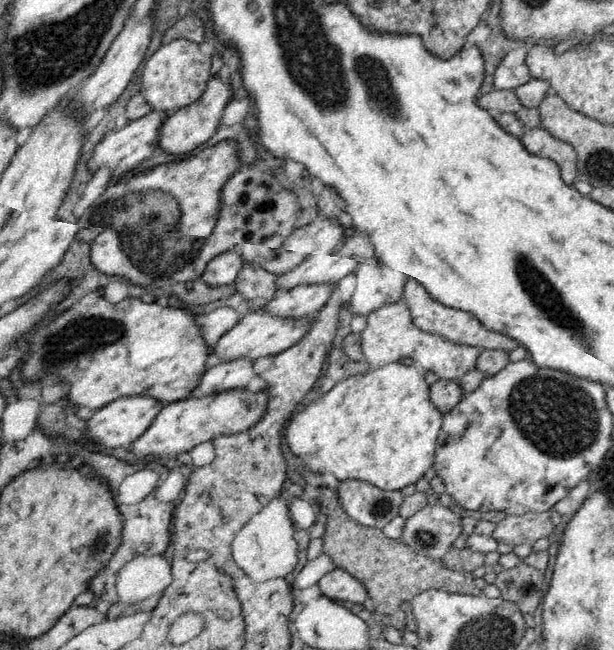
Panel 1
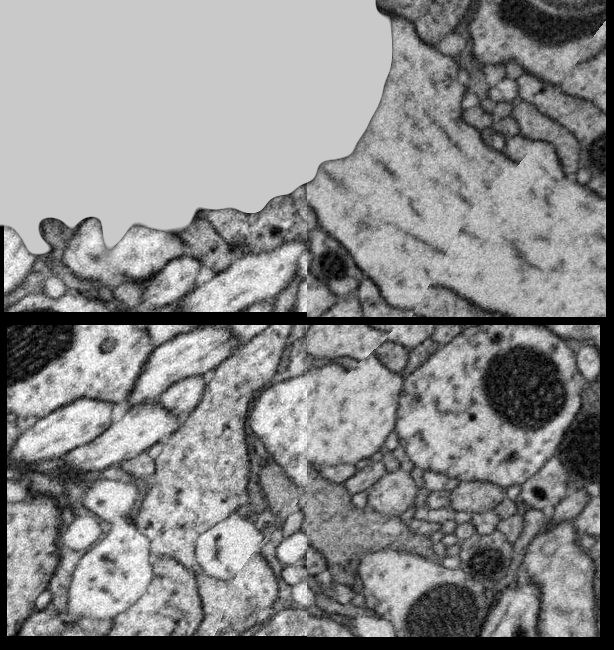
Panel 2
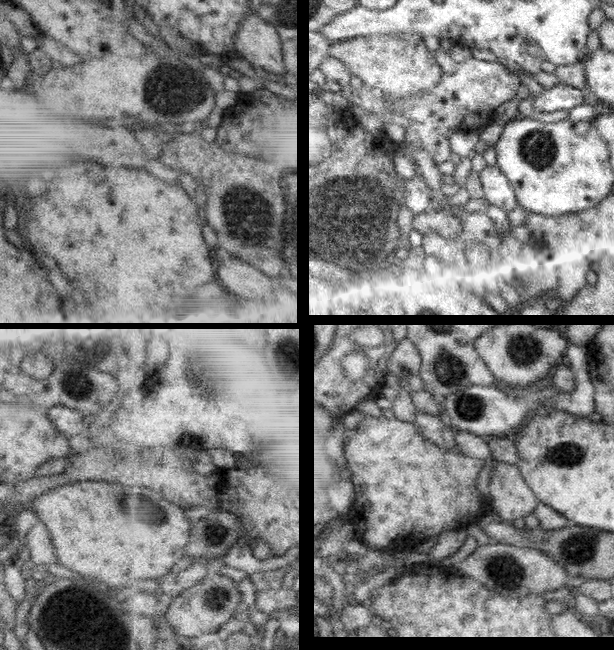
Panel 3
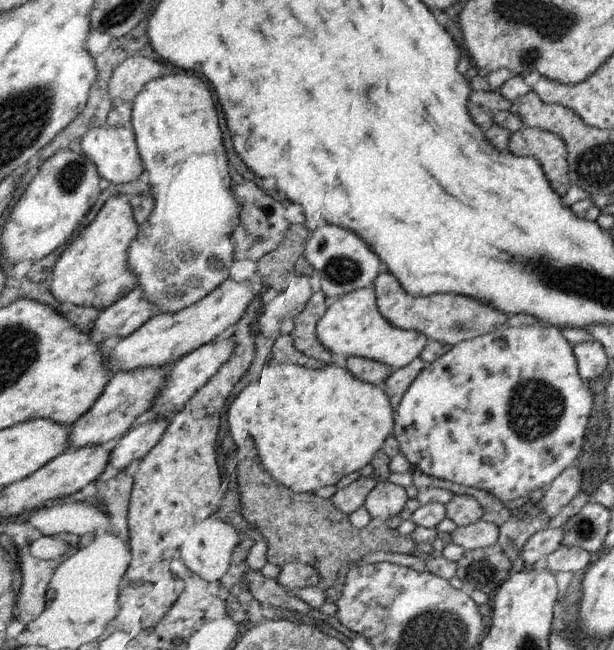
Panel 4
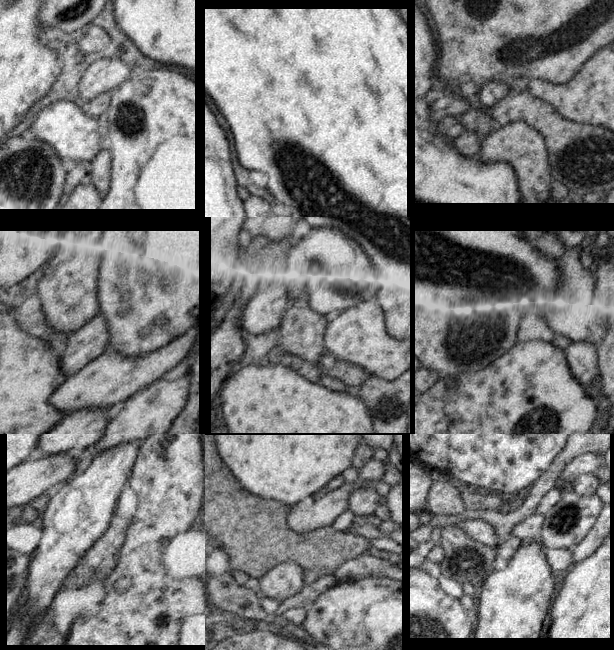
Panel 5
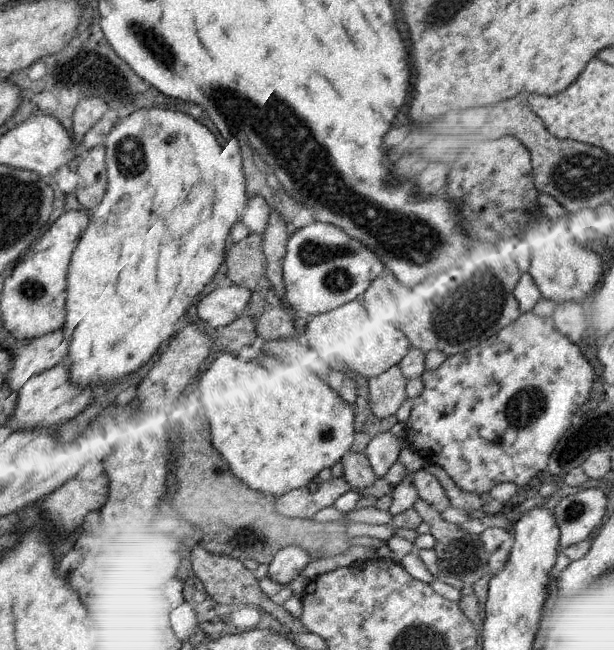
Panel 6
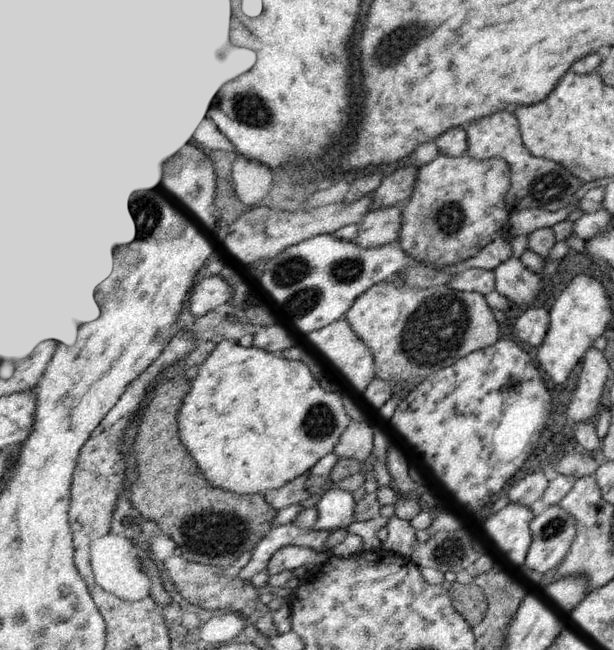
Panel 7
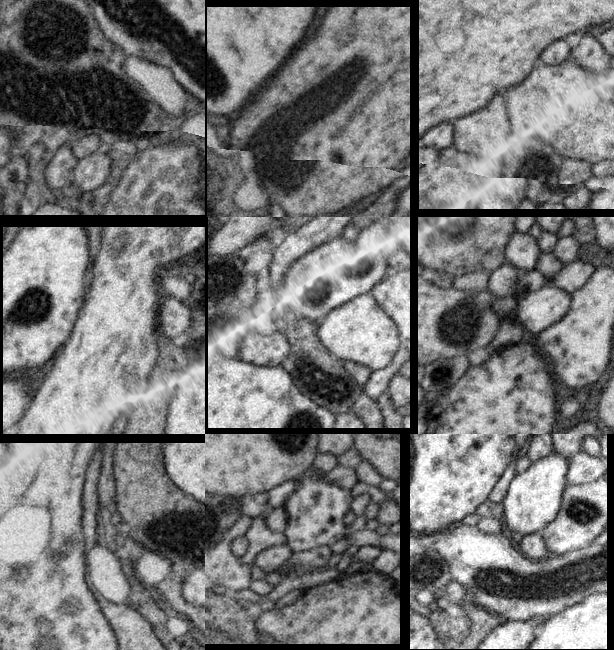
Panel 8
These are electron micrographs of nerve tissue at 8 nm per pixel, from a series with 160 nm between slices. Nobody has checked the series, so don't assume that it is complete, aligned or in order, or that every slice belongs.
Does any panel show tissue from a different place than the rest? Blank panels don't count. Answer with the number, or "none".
3

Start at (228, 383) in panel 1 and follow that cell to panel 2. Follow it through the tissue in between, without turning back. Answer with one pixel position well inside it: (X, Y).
(182, 398)

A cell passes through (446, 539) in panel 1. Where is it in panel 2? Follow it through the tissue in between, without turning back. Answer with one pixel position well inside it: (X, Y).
(395, 494)

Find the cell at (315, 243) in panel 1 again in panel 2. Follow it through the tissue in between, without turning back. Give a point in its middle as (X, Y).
(260, 277)

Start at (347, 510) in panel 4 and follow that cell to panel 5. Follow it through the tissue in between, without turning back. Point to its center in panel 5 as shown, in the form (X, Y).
(324, 513)

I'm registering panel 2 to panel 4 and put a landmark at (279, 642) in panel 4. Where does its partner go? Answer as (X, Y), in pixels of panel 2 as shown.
(289, 624)

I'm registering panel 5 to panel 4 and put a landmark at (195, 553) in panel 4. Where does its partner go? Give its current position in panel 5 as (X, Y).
(203, 556)

